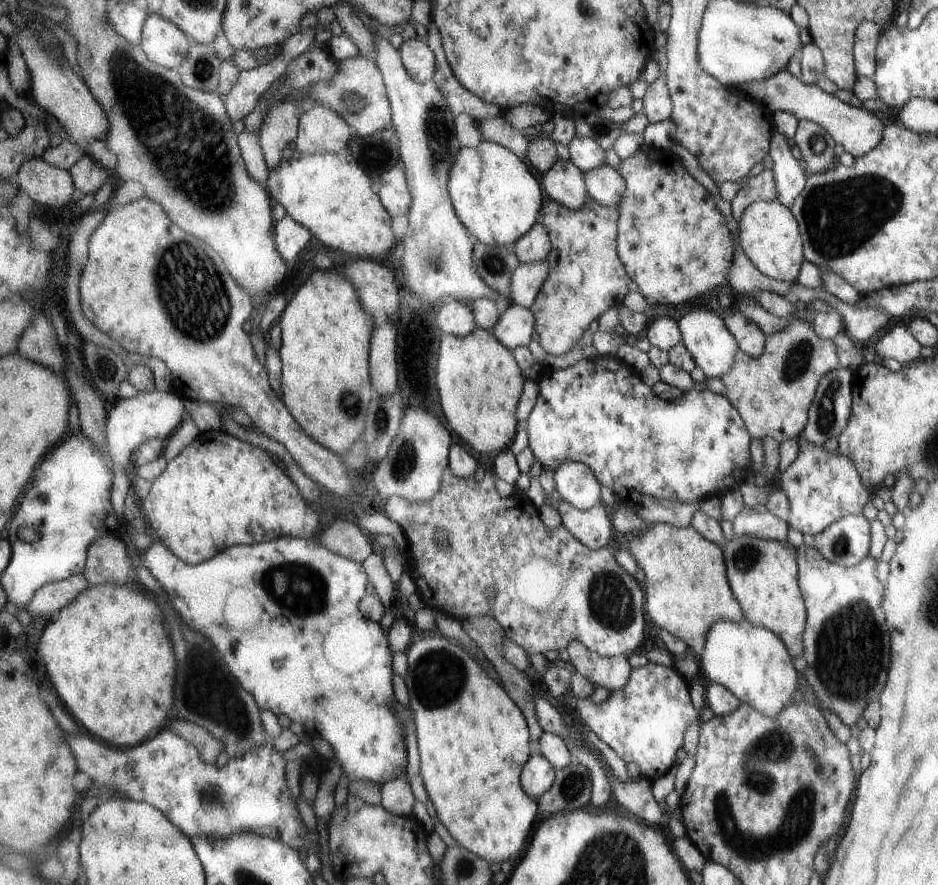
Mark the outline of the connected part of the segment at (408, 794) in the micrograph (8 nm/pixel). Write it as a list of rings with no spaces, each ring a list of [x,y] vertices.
[[[400,777],[389,781],[382,786],[382,790],[383,807],[393,814],[414,818],[417,797],[408,778]]]

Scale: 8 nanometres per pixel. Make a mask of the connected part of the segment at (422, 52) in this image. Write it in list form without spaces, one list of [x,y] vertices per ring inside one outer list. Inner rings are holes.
[[[416,37],[406,40],[401,48],[402,57],[406,64],[406,70],[418,80],[418,82],[431,82],[438,73],[437,55],[428,42]]]

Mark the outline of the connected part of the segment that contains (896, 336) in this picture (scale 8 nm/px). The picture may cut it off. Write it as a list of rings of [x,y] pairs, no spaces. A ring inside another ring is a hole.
[[[906,321],[888,330],[876,344],[876,355],[880,359],[894,359],[903,366],[918,362],[921,350],[921,345],[907,328]]]

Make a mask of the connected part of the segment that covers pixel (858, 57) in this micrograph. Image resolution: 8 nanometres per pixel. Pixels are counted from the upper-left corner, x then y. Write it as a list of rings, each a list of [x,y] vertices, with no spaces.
[[[860,22],[856,28],[853,47],[854,68],[858,77],[874,78],[876,72],[876,48],[880,29],[874,22]]]

